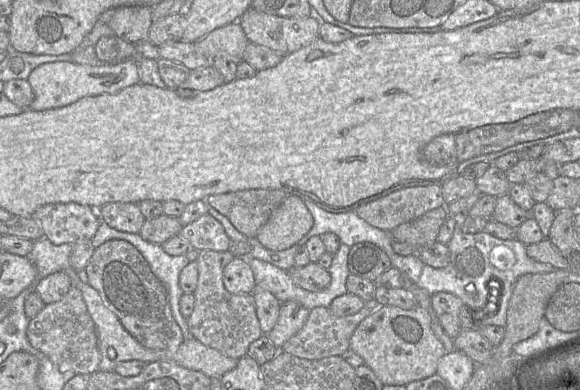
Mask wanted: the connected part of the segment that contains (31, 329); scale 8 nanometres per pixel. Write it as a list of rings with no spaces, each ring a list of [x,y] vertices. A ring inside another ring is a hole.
[[[73,285],[62,300],[45,304],[44,308],[30,319],[26,334],[30,344],[46,355],[61,372],[90,374],[99,370],[101,353],[96,327],[82,292]]]

